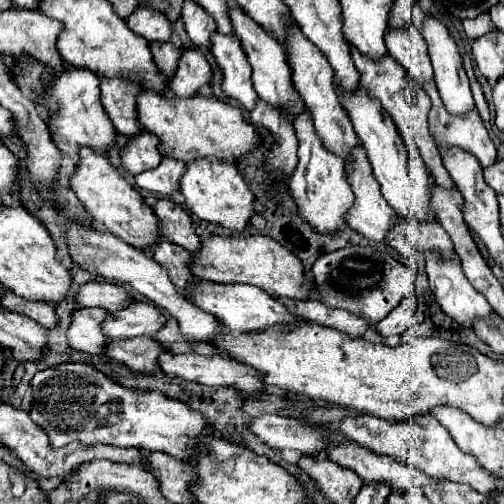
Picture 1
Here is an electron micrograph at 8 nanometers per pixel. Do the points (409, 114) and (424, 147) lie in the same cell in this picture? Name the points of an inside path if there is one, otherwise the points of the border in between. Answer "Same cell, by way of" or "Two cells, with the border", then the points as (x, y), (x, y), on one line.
Same cell, by way of (416, 130)

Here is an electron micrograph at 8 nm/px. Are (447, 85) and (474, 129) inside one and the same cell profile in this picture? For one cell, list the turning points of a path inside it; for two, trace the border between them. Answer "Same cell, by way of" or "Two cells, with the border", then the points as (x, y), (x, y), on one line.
Two cells, with the border (433, 82), (448, 112), (462, 115), (475, 107)

